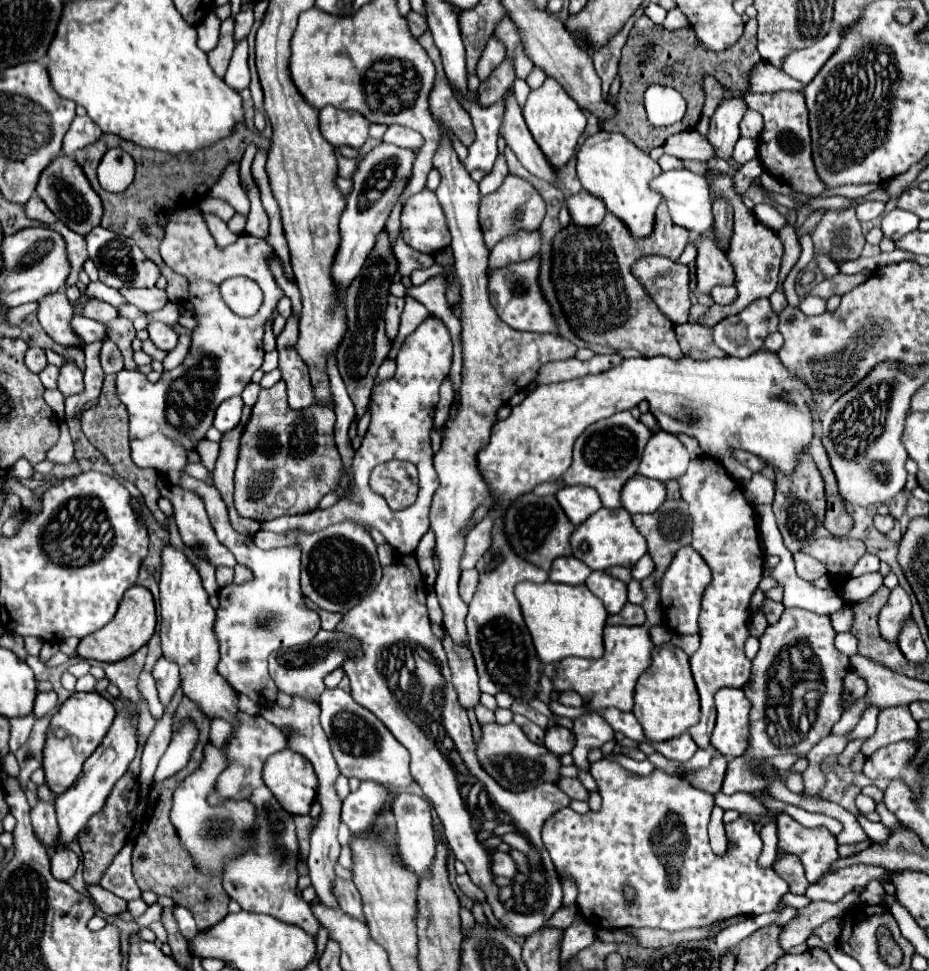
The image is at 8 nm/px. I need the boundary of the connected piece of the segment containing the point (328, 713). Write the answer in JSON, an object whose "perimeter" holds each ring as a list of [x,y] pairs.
{"perimeter":[[[326,689],[322,693],[322,729],[328,735],[334,759],[340,773],[346,777],[358,777],[360,781],[376,781],[392,787],[410,787],[414,781],[410,773],[410,753],[396,741],[396,737],[370,713],[356,705],[350,693],[342,689]]]}

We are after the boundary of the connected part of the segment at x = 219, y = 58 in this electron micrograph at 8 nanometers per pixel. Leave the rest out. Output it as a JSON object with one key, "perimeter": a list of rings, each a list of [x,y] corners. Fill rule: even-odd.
{"perimeter":[[[228,17],[228,19],[222,21],[218,47],[208,53],[210,67],[214,69],[214,73],[216,73],[218,77],[224,77],[226,67],[228,67],[228,61],[230,61],[230,57],[232,57],[232,49],[234,49],[234,19]]]}

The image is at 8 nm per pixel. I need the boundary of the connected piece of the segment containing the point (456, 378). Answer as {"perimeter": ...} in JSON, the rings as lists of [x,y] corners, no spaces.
{"perimeter":[[[438,274],[428,279],[420,286],[411,286],[408,294],[420,301],[430,313],[436,313],[436,317],[444,321],[444,325],[450,331],[452,345],[454,345],[454,357],[452,357],[452,369],[448,373],[448,379],[454,389],[454,403],[450,407],[448,419],[454,421],[458,415],[458,405],[460,405],[460,387],[462,387],[462,339],[460,339],[460,319],[455,315],[453,309],[446,301],[446,275]]]}

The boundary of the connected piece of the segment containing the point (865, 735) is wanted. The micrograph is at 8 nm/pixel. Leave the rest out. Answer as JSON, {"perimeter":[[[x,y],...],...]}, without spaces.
{"perimeter":[[[870,707],[864,711],[864,719],[860,719],[860,723],[848,733],[844,735],[848,741],[854,741],[854,739],[870,739],[876,731],[876,717],[878,717],[878,709],[876,707]]]}

